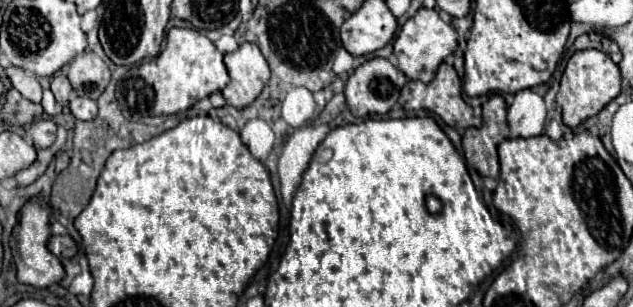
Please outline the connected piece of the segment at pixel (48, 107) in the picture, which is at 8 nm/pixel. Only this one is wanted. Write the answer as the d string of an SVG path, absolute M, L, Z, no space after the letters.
M40 77L40 81L44 85L44 97L42 97L42 103L40 103L42 109L44 109L44 113L48 117L54 117L54 115L62 113L62 105L58 105L58 101L54 99L54 95L52 95L52 91L48 87L48 77Z

